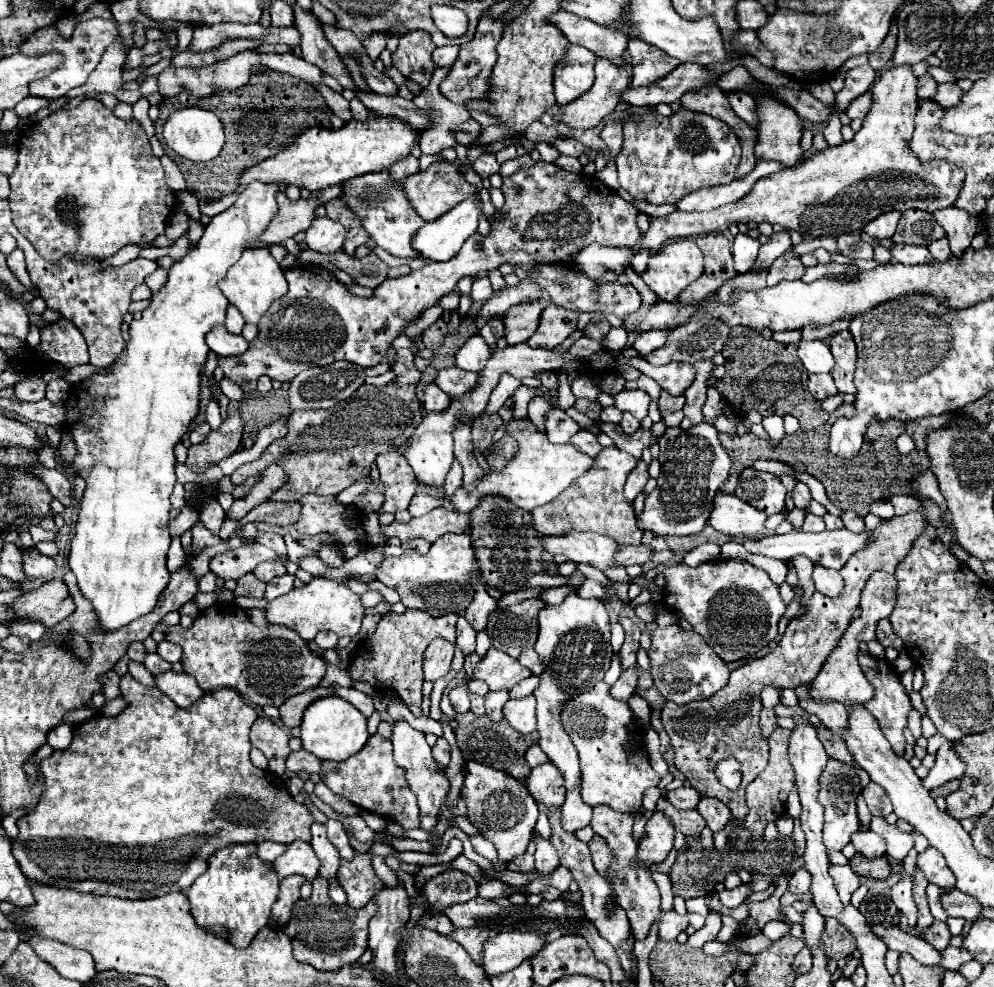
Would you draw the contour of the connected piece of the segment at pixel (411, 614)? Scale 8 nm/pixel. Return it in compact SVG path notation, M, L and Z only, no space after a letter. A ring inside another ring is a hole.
M405 610L403 614L385 614L369 640L357 644L349 676L371 684L377 692L391 692L403 700L403 704L421 716L421 686L423 686L423 652L431 640L443 638L455 642L455 622L457 614L445 614L433 618L423 610ZM361 648L361 650L359 650Z

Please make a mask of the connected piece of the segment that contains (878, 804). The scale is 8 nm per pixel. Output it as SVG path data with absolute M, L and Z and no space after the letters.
M871 782L871 784L867 784L863 788L863 798L865 798L865 802L867 802L867 806L869 806L869 810L871 810L873 816L883 816L885 818L887 814L893 812L893 806L891 806L889 796L875 782Z

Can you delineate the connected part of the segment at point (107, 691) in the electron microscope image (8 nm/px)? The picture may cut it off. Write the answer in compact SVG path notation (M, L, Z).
M113 670L101 676L101 686L103 686L103 694L107 700L113 700L119 696L119 676Z

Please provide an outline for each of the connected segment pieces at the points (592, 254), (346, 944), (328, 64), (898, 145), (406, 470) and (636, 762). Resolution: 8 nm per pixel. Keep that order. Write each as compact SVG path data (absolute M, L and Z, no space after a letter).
M591 244L577 254L577 264L573 264L573 270L583 272L585 276L589 276L593 280L601 278L607 270L623 274L623 264L631 256L633 254L631 254L629 248L613 248L613 246Z
M321 876L313 880L313 894L311 898L299 898L291 910L289 924L285 924L283 932L291 938L293 956L299 962L313 964L317 970L337 970L347 964L355 964L367 948L367 928L369 920L377 914L377 906L371 900L363 908L349 908L347 904L333 904L327 894L329 882Z
M297 6L295 8L295 24L301 34L301 58L305 62L315 64L319 70L331 74L343 88L355 90L353 76L349 74L347 66L341 62L335 48L325 40L321 22L313 14L301 12L301 8Z
M903 64L885 70L871 92L873 106L849 144L815 152L799 166L761 178L749 196L739 202L711 212L675 210L663 218L651 218L651 226L645 232L641 246L657 250L667 240L723 232L739 222L777 222L797 230L801 236L809 234L815 238L839 236L845 232L861 232L863 224L889 210L903 212L907 208L919 208L935 212L953 206L963 186L965 172L947 160L921 162L909 148L917 112L917 78L913 76L911 66Z
M397 450L379 454L375 460L381 482L385 486L385 504L383 512L395 514L397 510L407 510L413 494L417 492L417 478L405 456Z
M601 680L593 690L579 694L565 704L565 710L561 710L561 722L581 758L581 798L589 806L609 804L619 812L637 812L641 808L643 792L657 786L661 776L651 768L643 748L629 748L629 742L639 738L641 728L635 724L627 702L609 698L609 686Z

